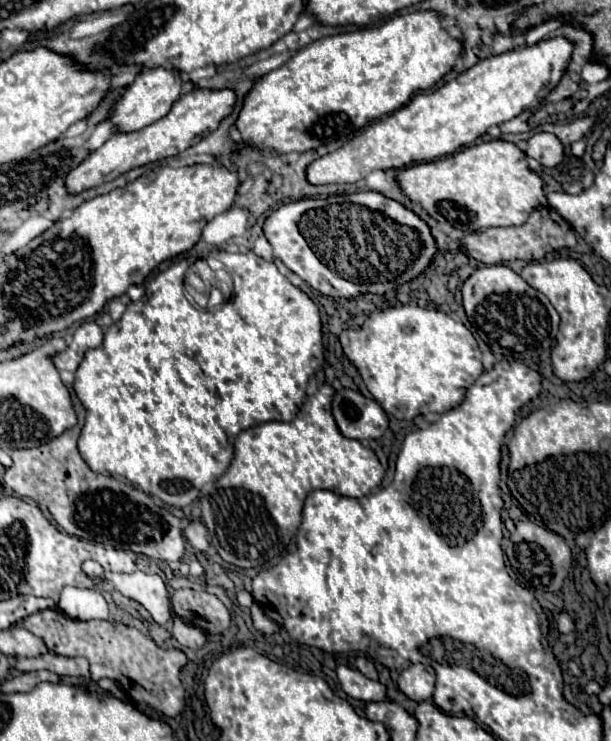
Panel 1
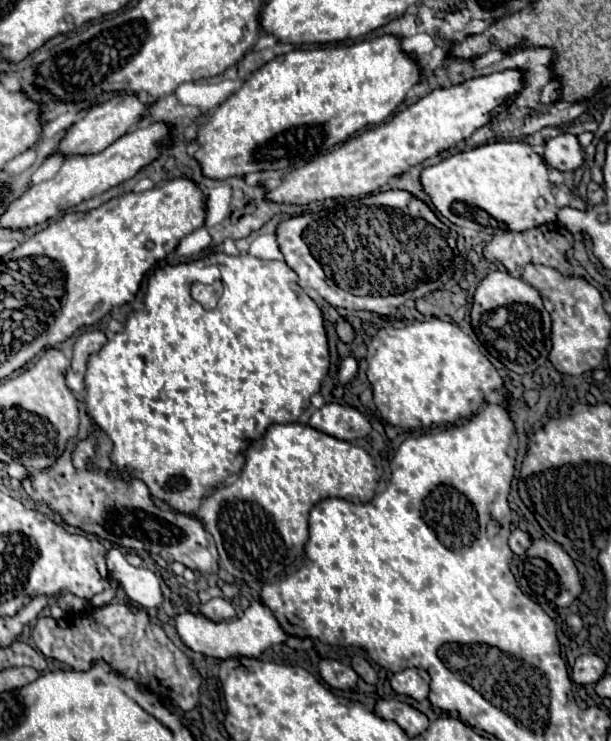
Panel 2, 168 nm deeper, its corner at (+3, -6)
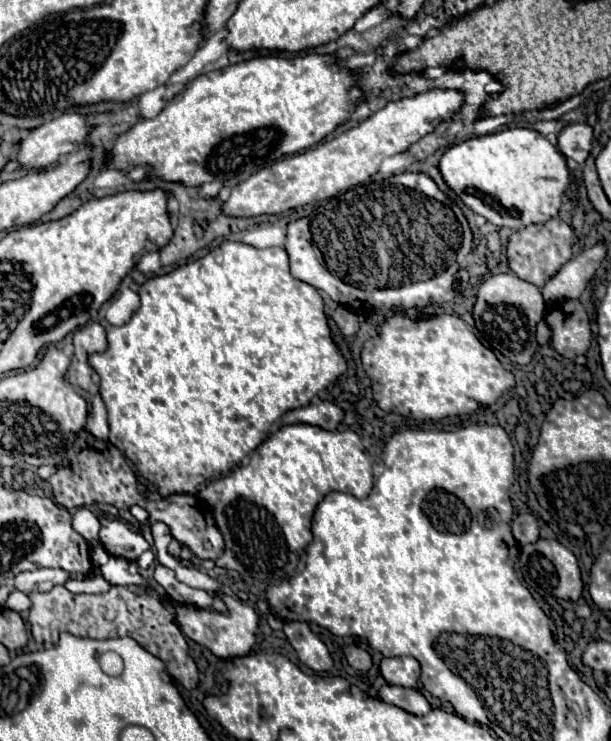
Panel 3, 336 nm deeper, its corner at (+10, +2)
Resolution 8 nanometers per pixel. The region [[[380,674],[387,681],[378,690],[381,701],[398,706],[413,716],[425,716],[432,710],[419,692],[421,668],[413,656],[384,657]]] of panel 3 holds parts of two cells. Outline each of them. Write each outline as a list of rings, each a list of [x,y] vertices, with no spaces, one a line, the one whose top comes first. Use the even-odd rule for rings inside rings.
[[[413,656],[384,657],[380,664],[380,674],[391,685],[409,689],[420,686],[421,668]]]
[[[387,683],[378,692],[381,701],[398,706],[413,716],[425,716],[432,710],[432,706],[419,692],[419,688],[402,688]]]

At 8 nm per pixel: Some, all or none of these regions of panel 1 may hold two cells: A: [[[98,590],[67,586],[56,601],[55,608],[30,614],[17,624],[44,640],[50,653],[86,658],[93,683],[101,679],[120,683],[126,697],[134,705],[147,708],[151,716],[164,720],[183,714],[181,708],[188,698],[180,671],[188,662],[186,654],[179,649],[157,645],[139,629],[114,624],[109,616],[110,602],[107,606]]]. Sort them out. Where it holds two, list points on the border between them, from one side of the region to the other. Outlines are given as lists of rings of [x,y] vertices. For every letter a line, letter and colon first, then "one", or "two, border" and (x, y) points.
A: two, border (55, 608), (57, 607), (70, 617), (77, 619), (95, 618), (109, 621)

